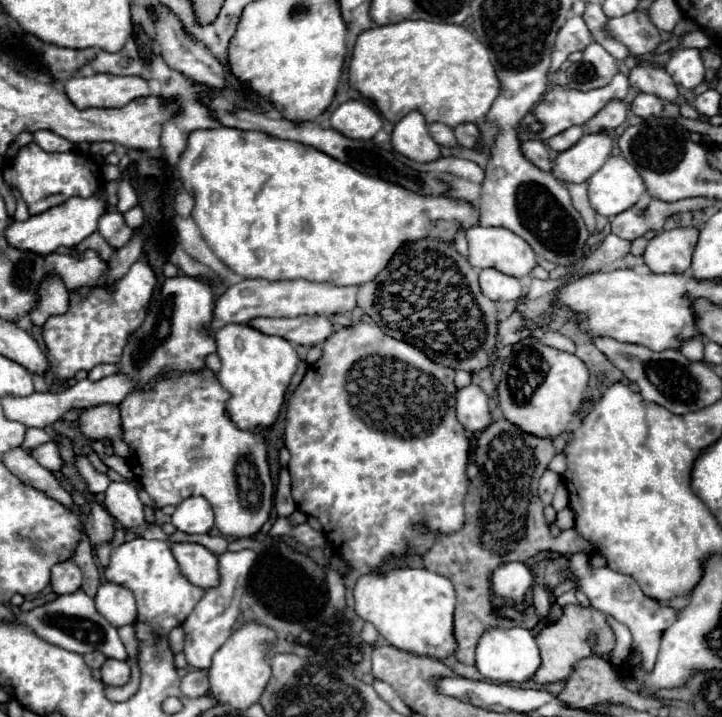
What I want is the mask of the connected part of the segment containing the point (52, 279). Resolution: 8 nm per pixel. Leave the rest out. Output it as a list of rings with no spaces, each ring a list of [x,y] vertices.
[[[57,274],[45,276],[37,290],[37,304],[29,312],[33,324],[41,326],[49,316],[65,314],[69,308],[69,290]]]

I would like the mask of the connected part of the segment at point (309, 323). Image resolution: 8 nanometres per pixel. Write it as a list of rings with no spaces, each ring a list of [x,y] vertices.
[[[297,316],[297,318],[257,318],[249,322],[253,328],[265,334],[277,334],[291,344],[319,346],[333,334],[333,324],[327,316]]]

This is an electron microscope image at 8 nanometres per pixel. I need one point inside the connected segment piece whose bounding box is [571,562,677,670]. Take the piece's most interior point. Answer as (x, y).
(613, 593)

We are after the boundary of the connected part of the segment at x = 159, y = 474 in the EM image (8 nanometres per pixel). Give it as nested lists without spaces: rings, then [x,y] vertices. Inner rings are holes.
[[[201,368],[195,372],[183,372],[177,376],[169,376],[169,378],[161,378],[157,380],[157,384],[151,390],[133,390],[129,392],[129,396],[125,396],[125,400],[119,404],[119,412],[121,412],[121,428],[123,428],[123,440],[127,442],[131,454],[127,458],[129,468],[133,470],[135,478],[139,480],[139,484],[147,490],[147,494],[151,496],[155,508],[163,508],[169,504],[179,504],[181,496],[203,496],[205,500],[209,500],[209,504],[215,510],[215,524],[219,528],[219,532],[223,536],[231,536],[231,538],[247,538],[247,536],[255,536],[261,526],[269,520],[269,512],[273,506],[273,482],[269,476],[269,466],[267,466],[267,446],[265,446],[265,436],[261,428],[253,428],[253,430],[239,430],[233,420],[227,414],[227,400],[229,400],[229,392],[219,384],[217,376],[209,370],[209,368]]]

